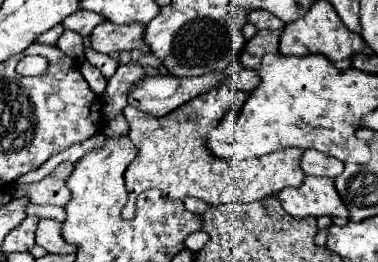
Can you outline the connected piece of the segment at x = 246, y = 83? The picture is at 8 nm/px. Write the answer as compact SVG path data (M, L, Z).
M239 69L237 73L241 73L241 89L245 91L251 91L259 83L255 69Z

